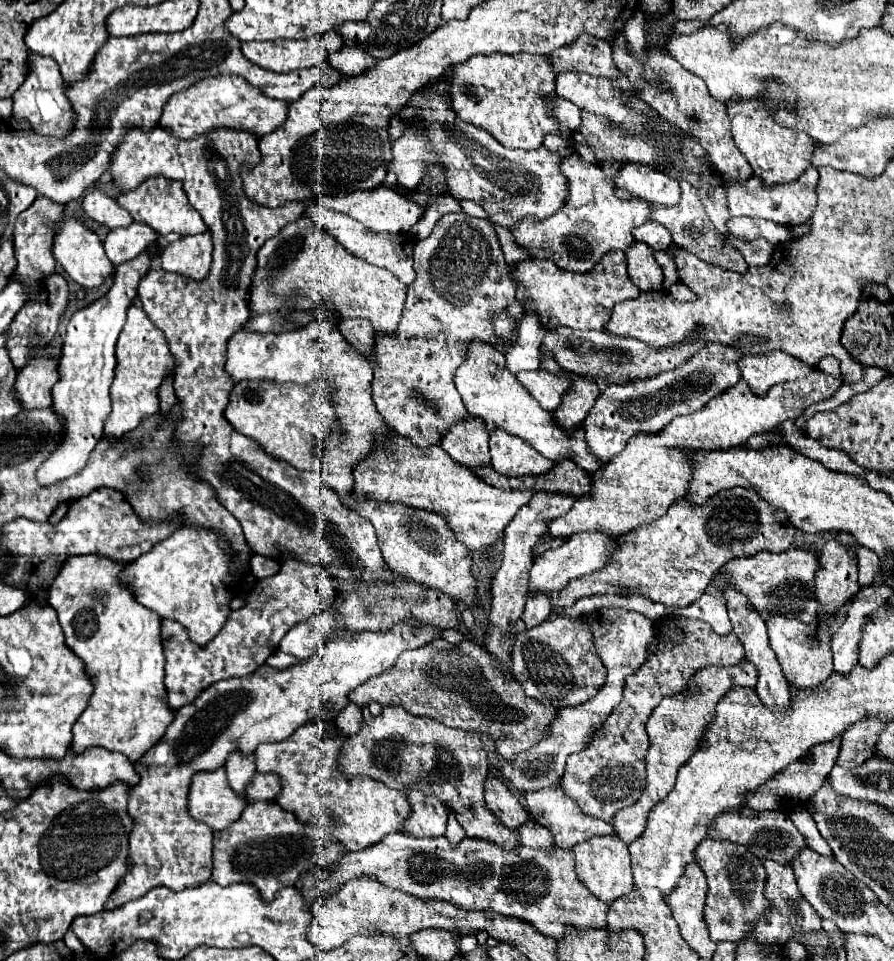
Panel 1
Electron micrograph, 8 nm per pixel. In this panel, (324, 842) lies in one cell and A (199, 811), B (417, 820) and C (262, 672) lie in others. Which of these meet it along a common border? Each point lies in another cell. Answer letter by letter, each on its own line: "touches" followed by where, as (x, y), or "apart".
A: touches (232, 823)
B: apart
C: touches (211, 854)

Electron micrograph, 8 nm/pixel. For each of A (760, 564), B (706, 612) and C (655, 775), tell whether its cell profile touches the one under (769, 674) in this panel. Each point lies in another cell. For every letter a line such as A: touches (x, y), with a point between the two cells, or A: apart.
A: touches (746, 596)
B: touches (727, 611)
C: touches (756, 670)

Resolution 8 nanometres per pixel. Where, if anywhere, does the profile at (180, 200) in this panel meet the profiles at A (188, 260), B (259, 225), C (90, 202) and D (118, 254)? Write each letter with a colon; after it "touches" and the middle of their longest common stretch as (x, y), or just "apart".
A: touches (195, 234)
B: touches (183, 189)
C: touches (124, 208)
D: touches (148, 226)

